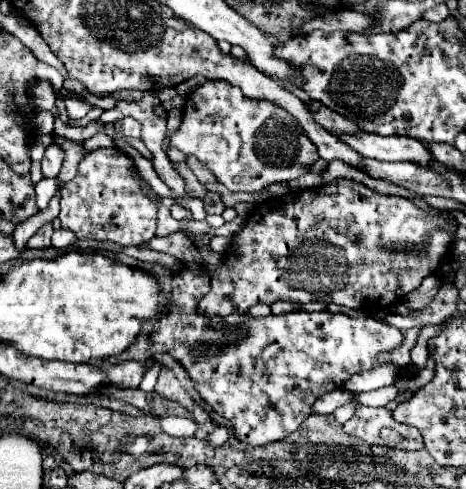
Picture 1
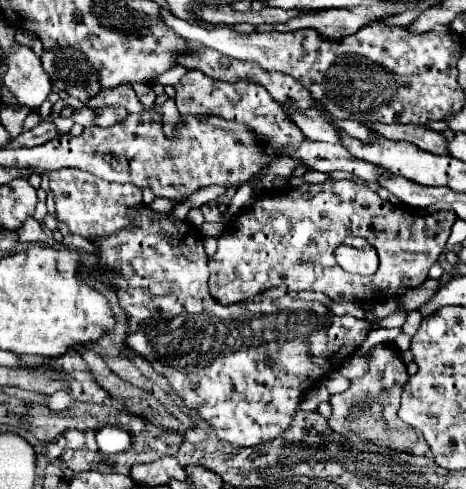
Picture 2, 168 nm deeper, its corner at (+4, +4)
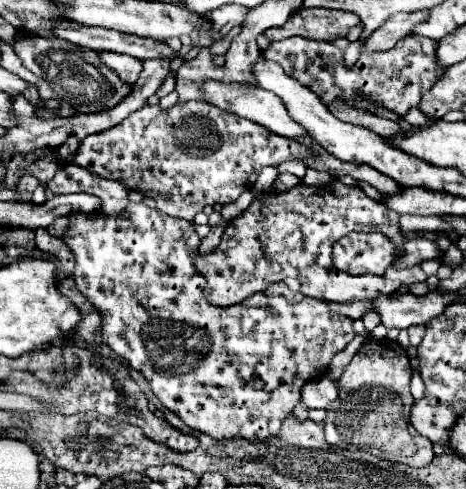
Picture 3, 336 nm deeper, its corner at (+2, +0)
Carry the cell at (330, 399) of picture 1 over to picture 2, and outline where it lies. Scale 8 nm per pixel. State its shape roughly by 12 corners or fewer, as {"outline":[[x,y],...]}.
{"outline":[[399,349],[329,399],[329,427],[353,443],[429,455],[397,415],[409,379]]}

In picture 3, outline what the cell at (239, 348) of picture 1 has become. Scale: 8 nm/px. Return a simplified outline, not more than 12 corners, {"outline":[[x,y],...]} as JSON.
{"outline":[[69,215],[103,339],[191,429],[265,441],[355,337],[275,283],[213,307],[193,223]]}

